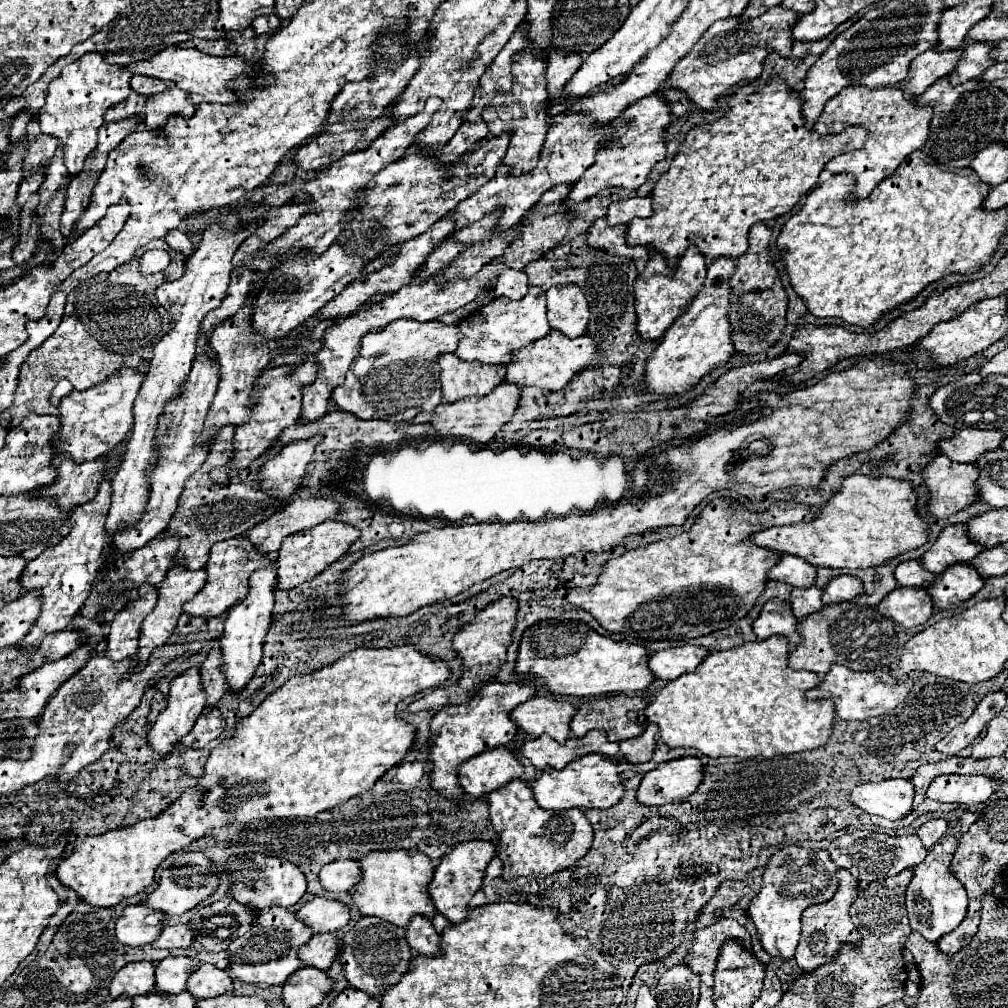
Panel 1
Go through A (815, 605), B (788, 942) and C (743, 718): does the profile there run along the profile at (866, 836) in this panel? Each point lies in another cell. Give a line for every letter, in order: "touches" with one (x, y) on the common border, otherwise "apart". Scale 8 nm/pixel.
A: apart
B: touches (832, 858)
C: apart

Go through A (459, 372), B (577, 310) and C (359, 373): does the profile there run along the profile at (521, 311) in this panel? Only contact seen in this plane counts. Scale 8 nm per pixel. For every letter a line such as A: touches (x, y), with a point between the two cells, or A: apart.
A: touches (476, 361)
B: touches (546, 310)
C: touches (460, 338)

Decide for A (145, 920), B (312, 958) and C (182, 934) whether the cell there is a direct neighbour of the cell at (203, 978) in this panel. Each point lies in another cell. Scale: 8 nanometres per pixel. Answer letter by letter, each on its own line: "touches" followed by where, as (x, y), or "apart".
A: apart
B: apart
C: apart

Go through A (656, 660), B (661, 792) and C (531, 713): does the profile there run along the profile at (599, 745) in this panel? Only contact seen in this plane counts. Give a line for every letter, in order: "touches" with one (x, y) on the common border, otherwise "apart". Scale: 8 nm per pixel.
A: apart
B: apart
C: touches (551, 738)

